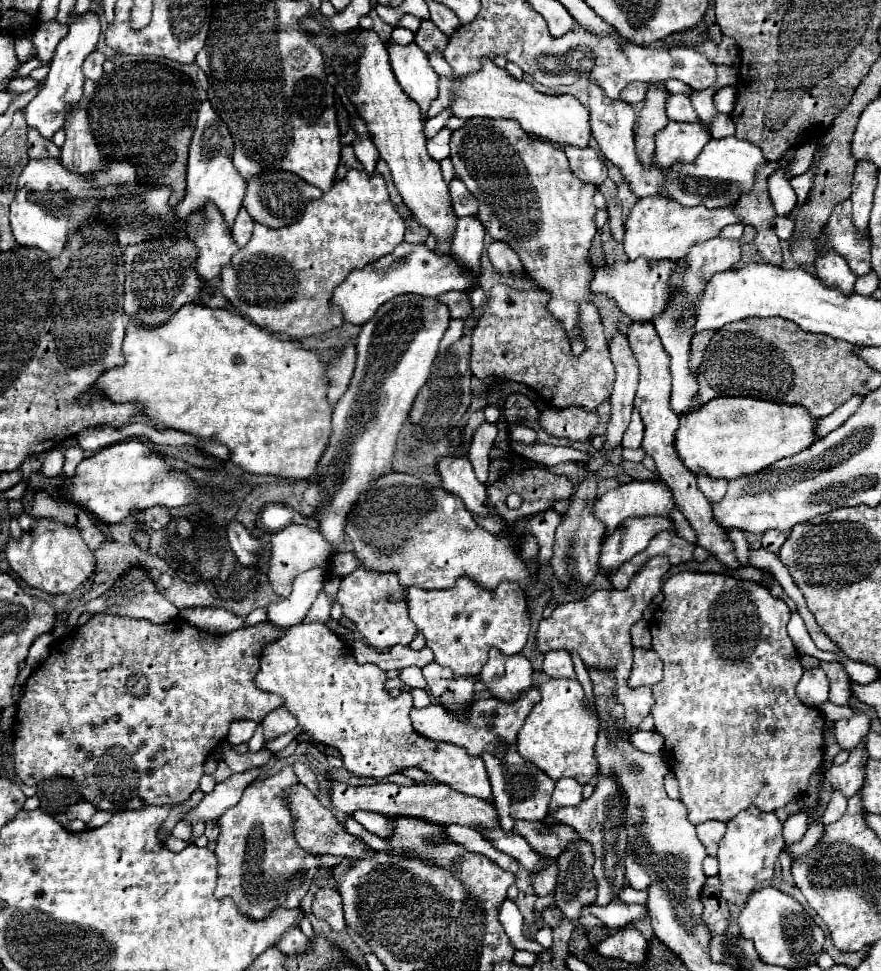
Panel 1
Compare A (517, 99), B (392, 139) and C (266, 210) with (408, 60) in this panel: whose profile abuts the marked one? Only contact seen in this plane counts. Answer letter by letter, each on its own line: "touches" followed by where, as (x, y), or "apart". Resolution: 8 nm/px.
A: touches (435, 99)
B: touches (401, 86)
C: apart

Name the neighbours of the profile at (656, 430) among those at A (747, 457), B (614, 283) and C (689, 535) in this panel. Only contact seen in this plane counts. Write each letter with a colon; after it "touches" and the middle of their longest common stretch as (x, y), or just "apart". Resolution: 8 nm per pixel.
A: touches (677, 451)
B: touches (642, 321)
C: touches (687, 522)

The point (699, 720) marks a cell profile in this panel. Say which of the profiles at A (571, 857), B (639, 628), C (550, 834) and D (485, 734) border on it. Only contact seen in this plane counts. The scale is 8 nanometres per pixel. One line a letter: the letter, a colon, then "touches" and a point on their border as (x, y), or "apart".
A: apart
B: touches (650, 634)
C: apart
D: apart

